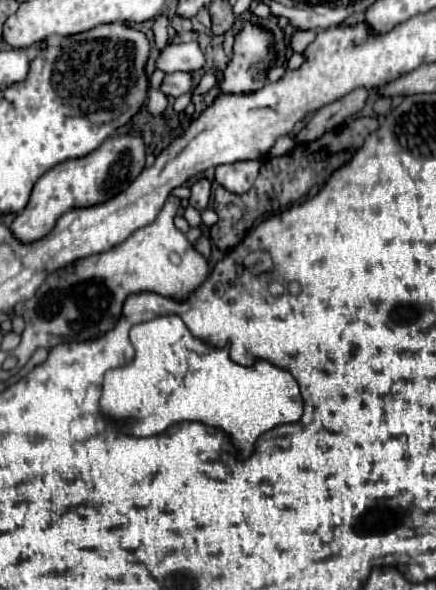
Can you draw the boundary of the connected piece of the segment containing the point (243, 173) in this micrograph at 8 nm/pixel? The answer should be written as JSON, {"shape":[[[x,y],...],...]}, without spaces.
{"shape":[[[263,159],[237,161],[237,163],[231,163],[231,165],[219,165],[215,169],[215,181],[219,185],[223,185],[227,191],[241,195],[241,193],[249,191],[251,185],[255,183],[261,163],[263,163]]]}

